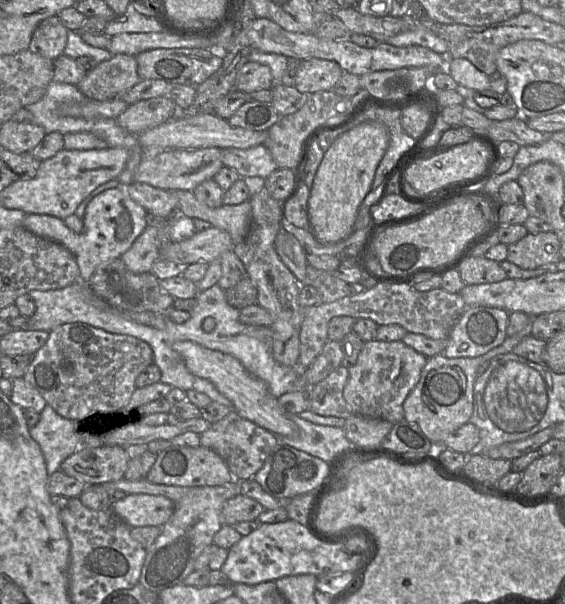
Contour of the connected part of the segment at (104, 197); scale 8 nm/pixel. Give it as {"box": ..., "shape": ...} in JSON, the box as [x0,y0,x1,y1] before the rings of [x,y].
{"box":[21,186,148,283],"shape":[[[119,186],[114,189],[105,190],[95,196],[85,210],[83,222],[83,231],[81,233],[75,233],[58,217],[44,214],[26,214],[21,227],[38,237],[53,240],[66,247],[76,258],[80,271],[80,280],[88,283],[95,270],[101,264],[115,258],[120,258],[132,246],[148,225],[148,213],[141,205],[129,197],[127,191],[122,190],[121,186]]]}

